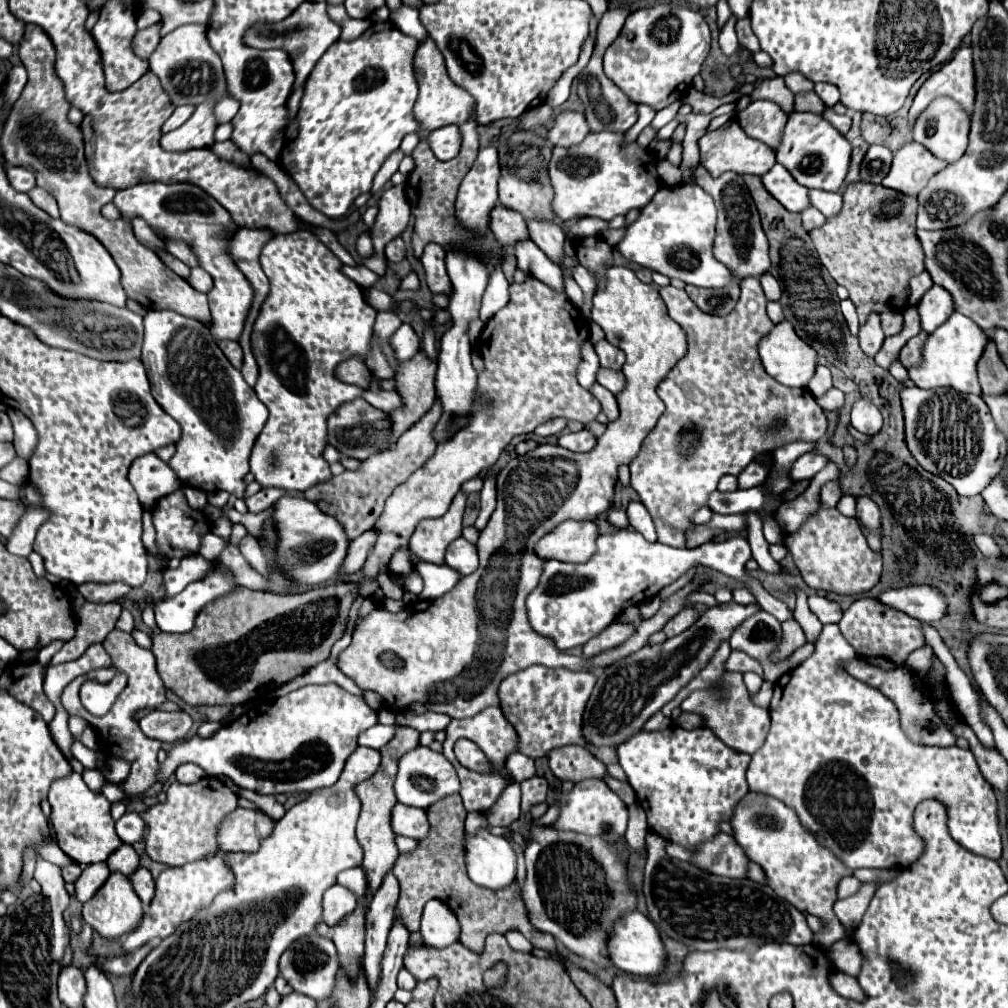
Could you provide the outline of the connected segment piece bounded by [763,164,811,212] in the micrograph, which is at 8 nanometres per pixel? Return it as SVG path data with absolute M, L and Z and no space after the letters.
M775 164L763 176L763 184L771 192L771 196L777 198L789 212L803 212L811 204L809 190L801 186L781 164Z

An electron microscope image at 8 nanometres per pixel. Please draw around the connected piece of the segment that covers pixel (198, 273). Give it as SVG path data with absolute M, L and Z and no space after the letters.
M193 268L191 270L191 276L187 278L187 282L199 290L199 292L209 292L211 290L211 276L205 272L205 270L199 270L199 268Z

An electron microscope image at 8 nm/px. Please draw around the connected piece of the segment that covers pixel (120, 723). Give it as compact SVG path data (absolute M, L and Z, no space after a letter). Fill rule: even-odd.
M113 630L109 632L109 636L105 638L103 642L107 654L111 656L111 668L99 668L99 670L91 670L79 678L75 678L71 684L67 684L67 688L63 690L63 696L61 696L61 702L65 706L65 710L69 714L79 714L81 718L85 718L89 722L89 726L95 728L97 732L97 740L99 740L99 752L103 752L105 756L109 758L121 758L125 762L129 762L131 766L131 772L129 776L119 784L119 788L125 792L125 796L133 798L133 796L139 796L143 794L145 790L149 790L155 782L157 782L157 774L159 774L159 762L157 762L157 752L161 750L161 742L155 742L155 740L149 740L141 728L139 728L139 722L135 718L135 714L139 710L145 710L145 708L159 708L161 704L165 704L167 696L165 696L165 686L163 686L163 680L157 672L157 666L155 666L155 656L151 650L145 650L141 648L131 634L127 632L121 632L121 630ZM115 674L125 674L127 676L127 686L125 690L119 694L117 702L113 704L113 708L103 716L103 718L97 718L93 714L89 714L81 702L79 702L79 686L85 682L85 678L95 678L99 682L107 682L111 680Z

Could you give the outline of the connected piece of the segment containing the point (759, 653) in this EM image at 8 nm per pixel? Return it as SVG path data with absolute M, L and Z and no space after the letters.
M761 610L759 614L747 618L743 626L739 626L739 630L733 636L733 650L743 650L751 658L759 660L763 666L763 678L767 682L775 682L781 674L799 666L813 654L813 646L807 642L801 648L797 648L791 656L775 662L773 654L777 652L781 640L783 640L781 622L773 614Z

